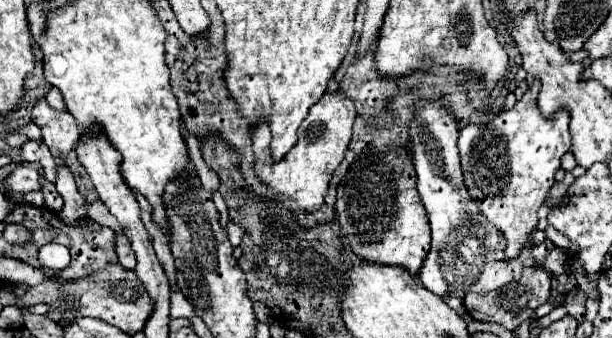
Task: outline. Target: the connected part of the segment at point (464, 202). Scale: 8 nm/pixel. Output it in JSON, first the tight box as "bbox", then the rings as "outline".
{"bbox":[410,101,534,299],"outline":[[[442,101],[426,103],[414,111],[414,119],[410,121],[410,135],[412,161],[418,175],[418,193],[432,229],[432,247],[420,269],[420,283],[440,297],[464,299],[470,291],[498,291],[502,285],[518,281],[524,265],[534,265],[530,247],[524,247],[516,259],[506,259],[500,231],[482,217],[470,199],[460,171],[456,149],[458,127],[454,123],[454,115],[444,109]]]}

